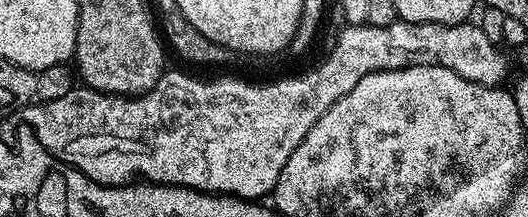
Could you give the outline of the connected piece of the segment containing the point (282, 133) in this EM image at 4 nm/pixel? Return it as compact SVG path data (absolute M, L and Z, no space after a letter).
M397 20L388 26L344 25L342 27L343 31L339 34L339 39L335 42L335 47L331 50L331 55L316 70L311 70L308 74L299 74L296 78L279 78L276 82L267 82L264 86L258 86L255 82L238 82L235 78L219 78L216 82L202 82L201 79L190 78L187 74L165 72L160 76L159 83L147 94L120 96L117 94L102 94L99 90L90 88L72 88L69 92L65 92L65 96L61 96L52 102L23 107L21 117L31 125L31 130L35 133L36 140L39 141L36 143L42 149L52 154L54 158L61 159L65 164L77 168L84 176L92 178L94 182L100 182L103 186L121 186L130 183L134 179L131 178L134 174L140 174L143 177L140 179L146 180L151 184L188 186L191 190L222 192L237 198L263 200L266 194L268 197L274 191L277 180L281 176L281 168L285 168L285 163L288 162L289 156L293 156L293 148L297 148L297 144L301 144L301 140L305 140L309 128L313 128L313 124L317 124L317 120L321 120L321 116L325 116L325 112L330 106L337 104L337 100L341 100L341 96L353 92L353 88L357 88L357 84L361 84L361 80L365 80L365 76L376 74L382 70L400 70L406 66L440 66L441 68L449 68L453 72L457 72L457 76L461 76L465 80L473 80L482 86L499 86L502 83L502 78L507 74L507 58L495 47L498 45L493 39L485 36L482 25L471 25L470 21L459 22L455 26L442 26L441 24L413 24L402 20Z

